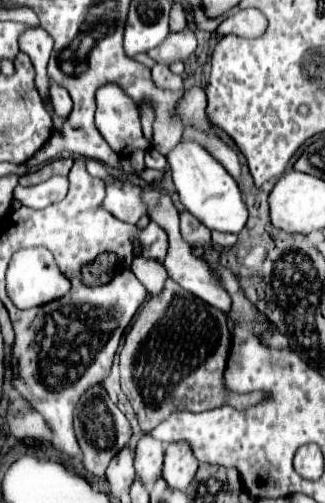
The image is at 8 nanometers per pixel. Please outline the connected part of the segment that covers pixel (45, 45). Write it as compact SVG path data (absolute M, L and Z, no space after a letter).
M29 28L25 34L21 34L21 52L25 52L37 72L37 90L45 102L49 101L49 77L47 74L47 62L53 50L53 40L45 30L41 28Z

